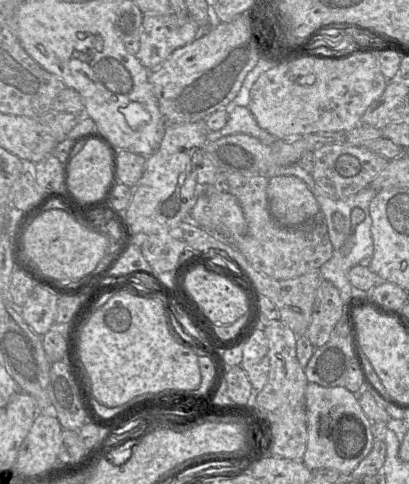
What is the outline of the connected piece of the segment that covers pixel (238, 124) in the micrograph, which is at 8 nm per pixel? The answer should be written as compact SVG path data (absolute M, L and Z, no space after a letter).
M236 106L229 114L226 125L218 131L207 130L207 141L213 142L232 134L247 134L259 139L262 143L270 145L277 138L268 131L262 129L247 107Z

